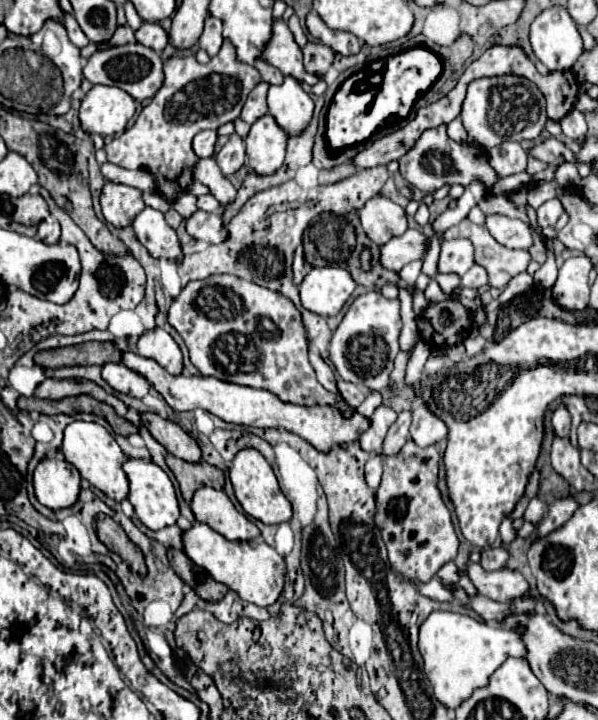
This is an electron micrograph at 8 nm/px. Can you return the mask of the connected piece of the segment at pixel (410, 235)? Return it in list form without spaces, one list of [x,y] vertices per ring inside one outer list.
[[[411,228],[401,238],[391,238],[385,246],[381,246],[379,262],[389,270],[399,272],[405,264],[421,260],[427,254],[429,242],[431,240],[425,236],[425,232]]]

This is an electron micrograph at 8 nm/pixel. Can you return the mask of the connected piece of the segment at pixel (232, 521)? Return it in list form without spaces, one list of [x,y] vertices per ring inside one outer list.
[[[203,486],[193,496],[191,510],[197,522],[209,524],[227,540],[253,540],[261,536],[261,530],[255,526],[255,522],[241,514],[223,490]]]

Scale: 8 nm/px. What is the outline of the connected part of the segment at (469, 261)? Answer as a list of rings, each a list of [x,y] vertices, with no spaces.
[[[467,238],[445,240],[441,244],[439,272],[455,272],[455,274],[461,276],[473,264],[475,264],[475,260],[473,260],[473,244]]]

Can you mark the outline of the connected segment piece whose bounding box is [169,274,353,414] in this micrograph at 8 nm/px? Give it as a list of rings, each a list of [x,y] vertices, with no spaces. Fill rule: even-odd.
[[[215,274],[199,282],[189,282],[181,294],[173,300],[169,308],[169,324],[179,332],[183,342],[187,344],[189,358],[193,366],[199,370],[201,376],[213,376],[223,382],[233,382],[241,386],[251,386],[251,388],[263,388],[273,394],[277,394],[283,402],[293,402],[293,404],[303,404],[303,406],[313,406],[313,404],[329,404],[345,410],[345,414],[351,414],[347,406],[341,406],[333,394],[329,394],[315,376],[315,370],[309,362],[309,334],[303,324],[301,312],[297,306],[285,298],[283,294],[265,290],[263,286],[257,286],[253,282],[241,280],[231,274]],[[219,338],[235,338],[235,344],[227,344],[225,348],[225,366],[221,370],[219,358],[221,358],[221,348],[219,348]]]

